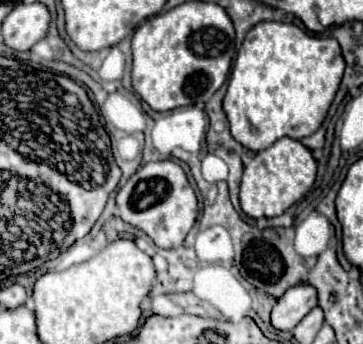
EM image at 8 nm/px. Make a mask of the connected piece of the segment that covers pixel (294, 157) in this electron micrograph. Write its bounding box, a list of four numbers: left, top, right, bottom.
[239,137,317,219]

